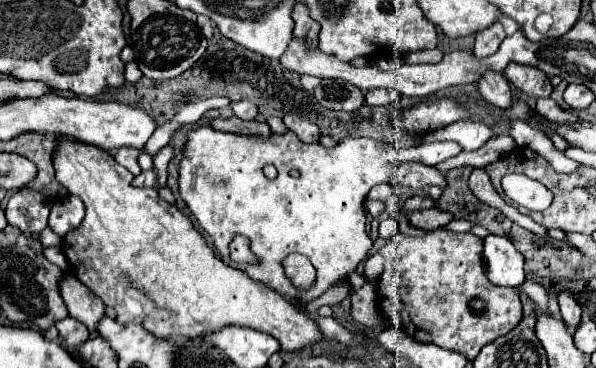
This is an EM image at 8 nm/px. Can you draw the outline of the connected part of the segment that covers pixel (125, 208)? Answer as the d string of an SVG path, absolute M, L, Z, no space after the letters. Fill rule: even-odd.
M56 136L52 162L56 180L62 182L62 186L70 194L78 196L86 206L82 224L62 238L62 250L70 266L74 266L76 278L80 278L80 282L86 284L106 306L112 306L116 310L118 324L134 322L144 326L152 334L170 340L198 338L222 326L236 324L274 336L280 342L282 350L288 352L302 350L322 340L322 334L318 334L318 326L314 326L314 322L310 322L310 318L306 318L300 310L294 310L294 306L290 306L290 300L280 296L270 286L252 280L248 274L242 274L242 270L224 264L220 256L208 246L206 238L192 226L186 214L158 198L158 192L154 188L134 186L134 176L124 166L120 166L108 150L100 150L98 146L90 146L74 138ZM118 278L128 278L128 284L124 282L118 288Z

